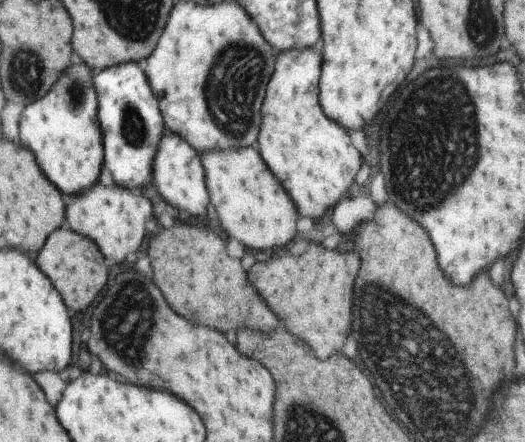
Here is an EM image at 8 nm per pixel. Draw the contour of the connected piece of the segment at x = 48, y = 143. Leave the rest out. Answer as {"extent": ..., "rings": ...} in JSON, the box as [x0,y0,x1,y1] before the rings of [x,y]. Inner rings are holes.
{"extent":[22,60,107,196],"rings":[[[76,60],[66,74],[56,83],[46,98],[27,106],[22,124],[22,140],[30,150],[40,154],[44,174],[64,190],[68,196],[82,194],[100,182],[104,172],[107,150],[100,122],[99,94],[96,90],[97,72],[86,62]]]}

